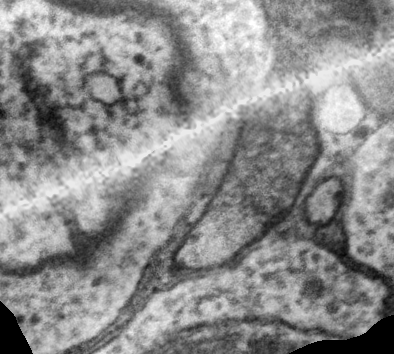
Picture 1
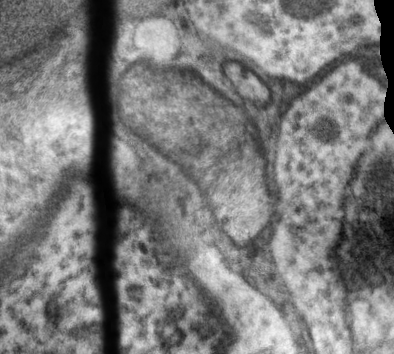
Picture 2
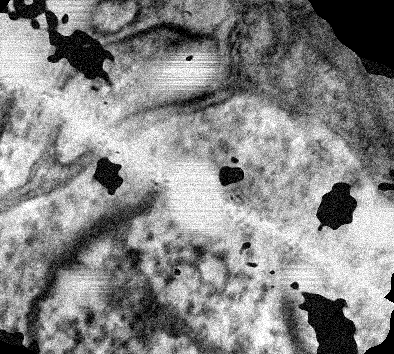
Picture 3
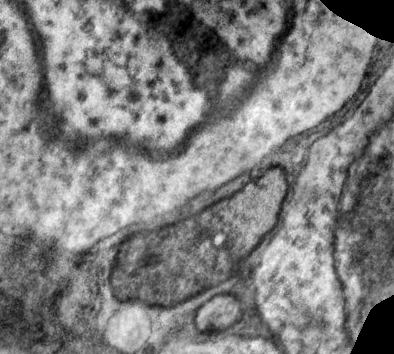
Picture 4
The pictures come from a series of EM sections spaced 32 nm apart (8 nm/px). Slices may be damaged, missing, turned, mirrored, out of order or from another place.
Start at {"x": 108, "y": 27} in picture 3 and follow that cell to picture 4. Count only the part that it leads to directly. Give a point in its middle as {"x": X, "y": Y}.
{"x": 222, "y": 309}

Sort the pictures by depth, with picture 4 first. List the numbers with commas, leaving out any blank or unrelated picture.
4, 3, 1, 2

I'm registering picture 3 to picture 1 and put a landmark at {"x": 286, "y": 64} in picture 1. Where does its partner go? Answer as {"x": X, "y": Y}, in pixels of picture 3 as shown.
{"x": 238, "y": 84}

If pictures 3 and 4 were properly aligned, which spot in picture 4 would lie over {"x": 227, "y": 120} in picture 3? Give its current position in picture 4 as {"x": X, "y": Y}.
{"x": 94, "y": 220}

